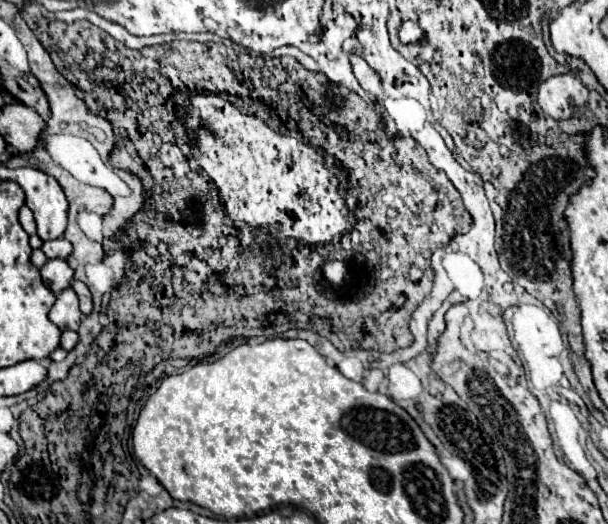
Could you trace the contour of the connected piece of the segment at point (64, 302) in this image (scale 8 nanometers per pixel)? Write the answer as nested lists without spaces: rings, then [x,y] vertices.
[[[65,288],[57,296],[57,302],[53,304],[49,318],[53,324],[57,324],[61,330],[77,330],[81,324],[81,310],[79,310],[79,300],[73,288]]]

